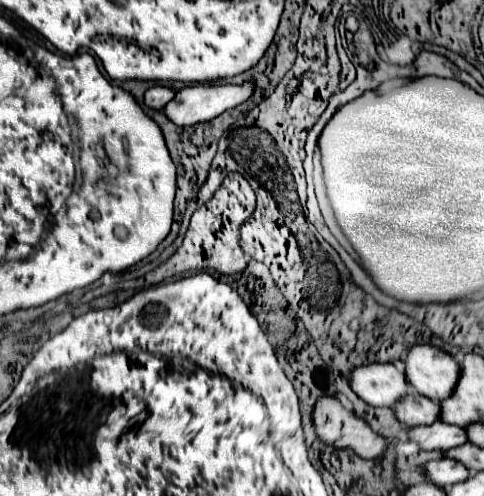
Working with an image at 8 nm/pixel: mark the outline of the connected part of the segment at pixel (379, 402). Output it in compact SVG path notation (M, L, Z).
M368 364L352 372L352 390L370 406L396 406L404 394L412 392L404 372L394 364Z

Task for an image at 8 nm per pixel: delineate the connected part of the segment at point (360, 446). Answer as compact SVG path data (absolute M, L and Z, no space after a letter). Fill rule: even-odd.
M320 398L314 410L316 432L322 440L336 448L352 448L366 460L380 458L388 440L378 436L370 426L354 412L346 410L336 398Z

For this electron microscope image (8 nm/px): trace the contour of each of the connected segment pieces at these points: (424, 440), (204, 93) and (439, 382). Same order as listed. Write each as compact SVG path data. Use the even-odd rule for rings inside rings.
M436 422L432 426L416 426L410 430L408 436L412 442L418 442L424 450L442 450L444 458L450 448L468 442L468 434L464 434L464 428L448 426L444 422Z
M248 80L240 86L236 84L206 84L182 88L174 100L164 108L166 116L176 126L192 126L198 122L210 122L222 112L240 106L244 100L252 98L256 92L256 82Z
M430 344L412 346L404 362L408 382L416 392L434 402L448 398L448 394L452 394L452 386L456 386L456 378L460 378L460 362Z

